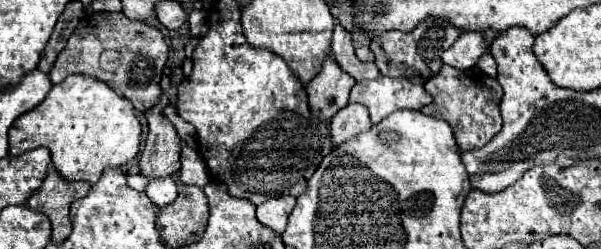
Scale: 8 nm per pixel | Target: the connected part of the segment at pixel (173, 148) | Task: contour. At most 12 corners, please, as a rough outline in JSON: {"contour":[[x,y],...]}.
{"contour":[[168,91],[146,111],[148,137],[140,175],[180,169],[182,139],[162,113]]}

